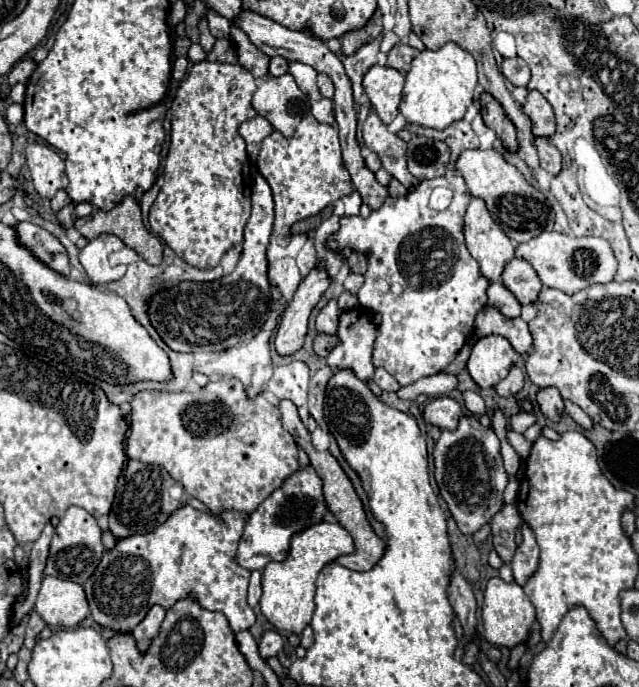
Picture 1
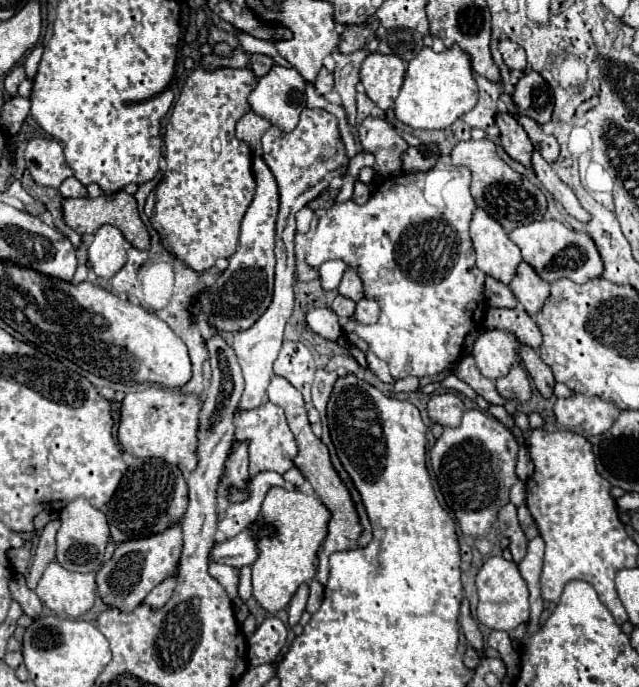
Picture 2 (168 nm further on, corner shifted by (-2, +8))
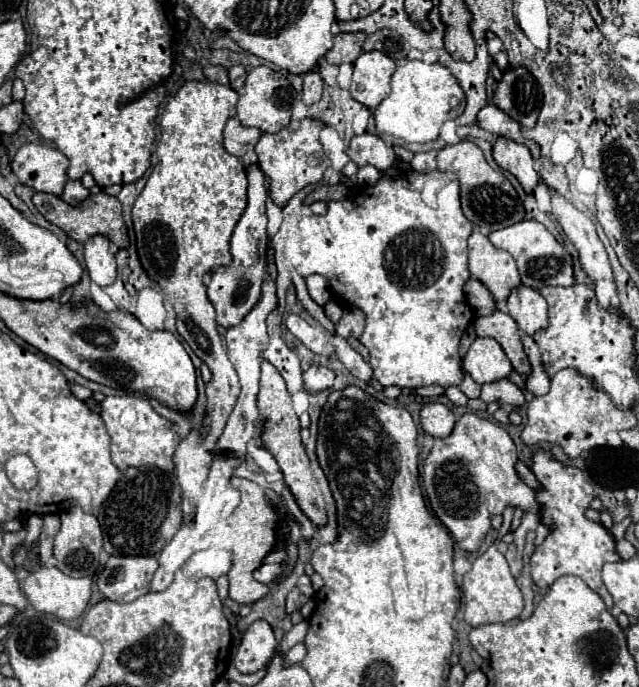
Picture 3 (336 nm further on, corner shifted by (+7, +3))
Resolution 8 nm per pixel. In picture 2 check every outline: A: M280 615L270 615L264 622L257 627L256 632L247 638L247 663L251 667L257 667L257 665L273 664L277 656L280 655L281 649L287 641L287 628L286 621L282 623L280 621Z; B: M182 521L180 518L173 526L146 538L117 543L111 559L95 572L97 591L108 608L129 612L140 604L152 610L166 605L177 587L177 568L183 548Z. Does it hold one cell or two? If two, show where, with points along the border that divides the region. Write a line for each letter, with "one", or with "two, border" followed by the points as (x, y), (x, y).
A: one
B: two, border (176, 576), (170, 575), (163, 579), (143, 599), (143, 603)

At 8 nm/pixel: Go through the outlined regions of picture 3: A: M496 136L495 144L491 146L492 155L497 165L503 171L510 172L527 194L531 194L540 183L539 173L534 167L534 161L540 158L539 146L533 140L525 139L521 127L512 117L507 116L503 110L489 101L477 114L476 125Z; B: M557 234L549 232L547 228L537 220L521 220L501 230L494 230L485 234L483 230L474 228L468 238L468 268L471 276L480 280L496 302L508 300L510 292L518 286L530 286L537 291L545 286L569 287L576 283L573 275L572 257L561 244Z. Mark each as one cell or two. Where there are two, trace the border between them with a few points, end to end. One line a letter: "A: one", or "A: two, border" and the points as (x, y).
A: two, border (496, 137), (508, 137), (518, 143), (522, 143), (534, 160)
B: two, border (487, 234), (487, 238), (496, 247), (504, 249), (513, 258), (522, 284)

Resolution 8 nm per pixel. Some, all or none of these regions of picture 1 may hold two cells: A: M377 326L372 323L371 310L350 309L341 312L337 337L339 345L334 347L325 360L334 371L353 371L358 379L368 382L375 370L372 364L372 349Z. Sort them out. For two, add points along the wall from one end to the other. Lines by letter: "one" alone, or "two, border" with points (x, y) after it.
A: one

